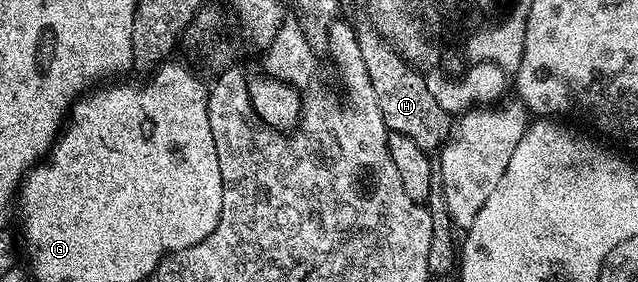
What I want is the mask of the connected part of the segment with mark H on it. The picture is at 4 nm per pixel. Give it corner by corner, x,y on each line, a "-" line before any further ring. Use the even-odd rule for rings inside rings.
372,24
358,26
357,40
363,56
363,63
371,78
371,87
375,92
379,111
384,125
391,133
399,132
410,137
424,151
433,153
446,142
451,132
451,115
431,97
424,76
394,49

